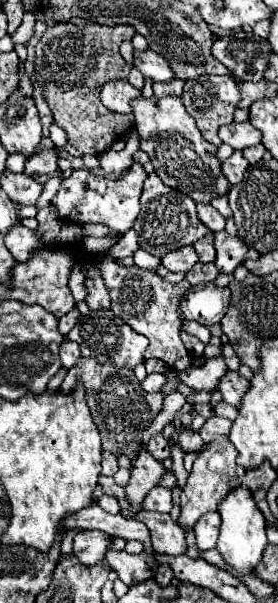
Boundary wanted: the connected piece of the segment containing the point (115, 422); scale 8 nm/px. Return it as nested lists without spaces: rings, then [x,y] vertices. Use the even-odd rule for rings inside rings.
[[[81,357],[71,371],[71,379],[63,379],[59,393],[71,393],[75,387],[87,387],[87,403],[93,415],[93,421],[101,433],[103,451],[113,453],[115,457],[127,455],[131,461],[137,459],[141,447],[143,431],[153,423],[163,405],[161,393],[147,393],[131,369],[115,369],[111,365],[99,365],[95,359]]]

